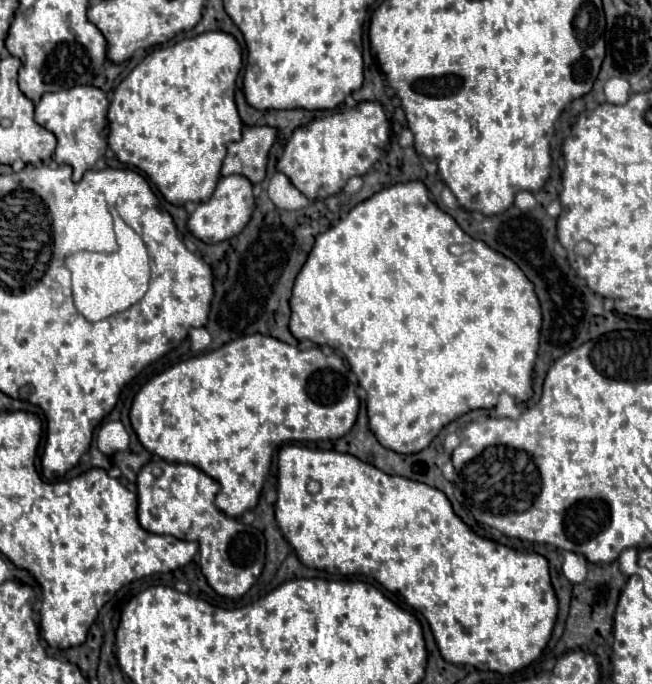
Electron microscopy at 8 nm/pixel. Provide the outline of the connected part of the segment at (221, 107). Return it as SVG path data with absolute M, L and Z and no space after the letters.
M209 31L209 33L201 33L197 37L191 37L191 39L183 39L171 47L163 47L163 49L155 49L151 51L121 83L119 87L115 89L113 93L113 101L109 105L109 111L107 111L107 143L111 147L111 151L117 155L117 159L125 165L133 165L137 169L141 169L153 183L155 187L161 191L161 195L173 203L173 205L185 205L189 201L193 203L205 203L211 199L213 195L213 189L219 181L219 171L221 171L221 163L225 159L225 153L227 153L227 143L237 143L241 139L241 119L237 115L237 107L235 107L235 79L239 75L239 69L243 65L243 59L241 59L241 47L239 43L235 41L235 37L227 35L227 33L221 33L221 31Z

